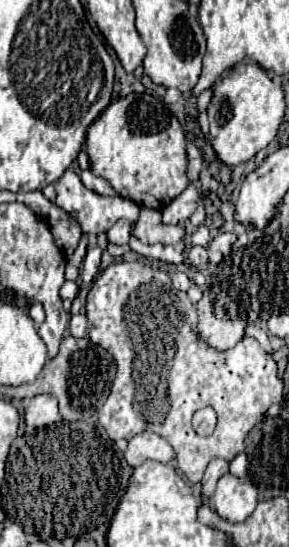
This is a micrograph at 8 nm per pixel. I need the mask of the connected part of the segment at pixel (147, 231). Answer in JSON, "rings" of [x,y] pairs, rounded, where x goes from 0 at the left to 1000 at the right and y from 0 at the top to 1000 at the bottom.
{"rings":[[[484,380],[478,410],[464,410],[464,431],[498,446],[616,446],[637,435],[637,413],[581,413],[561,406],[554,384]]]}

